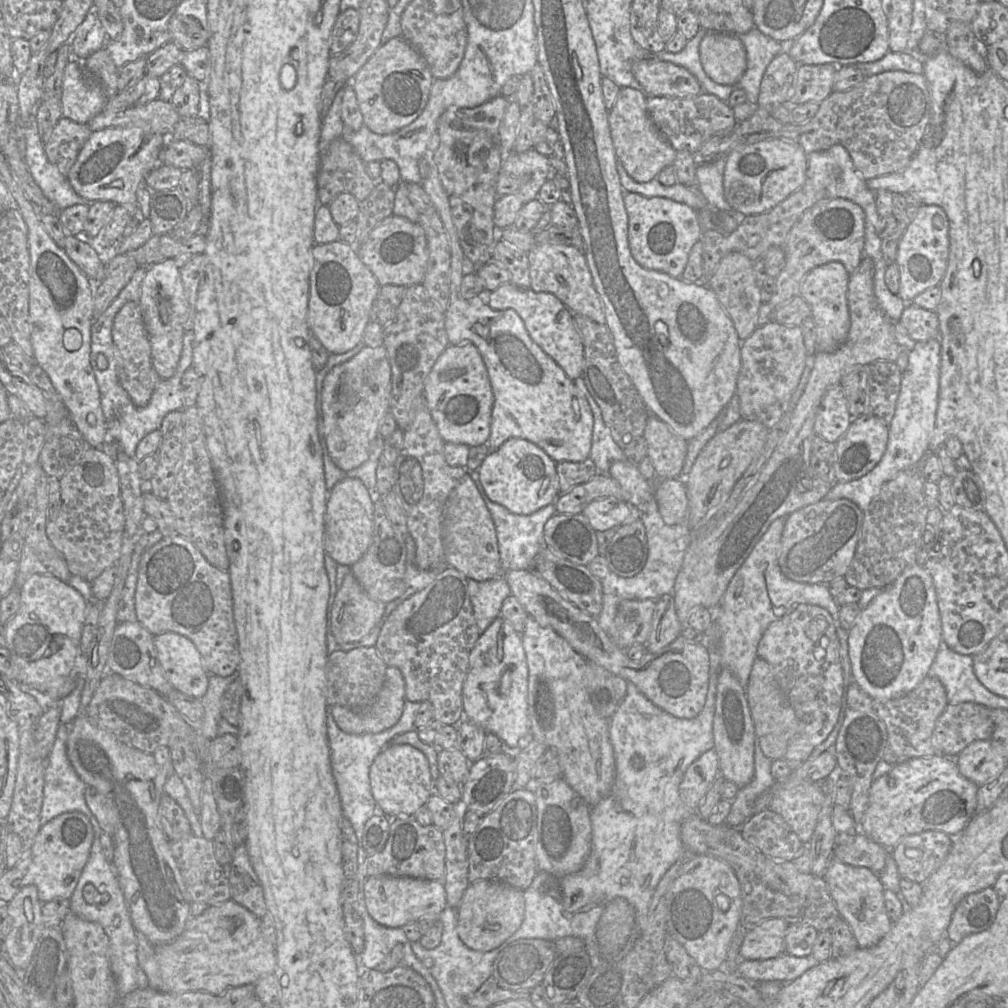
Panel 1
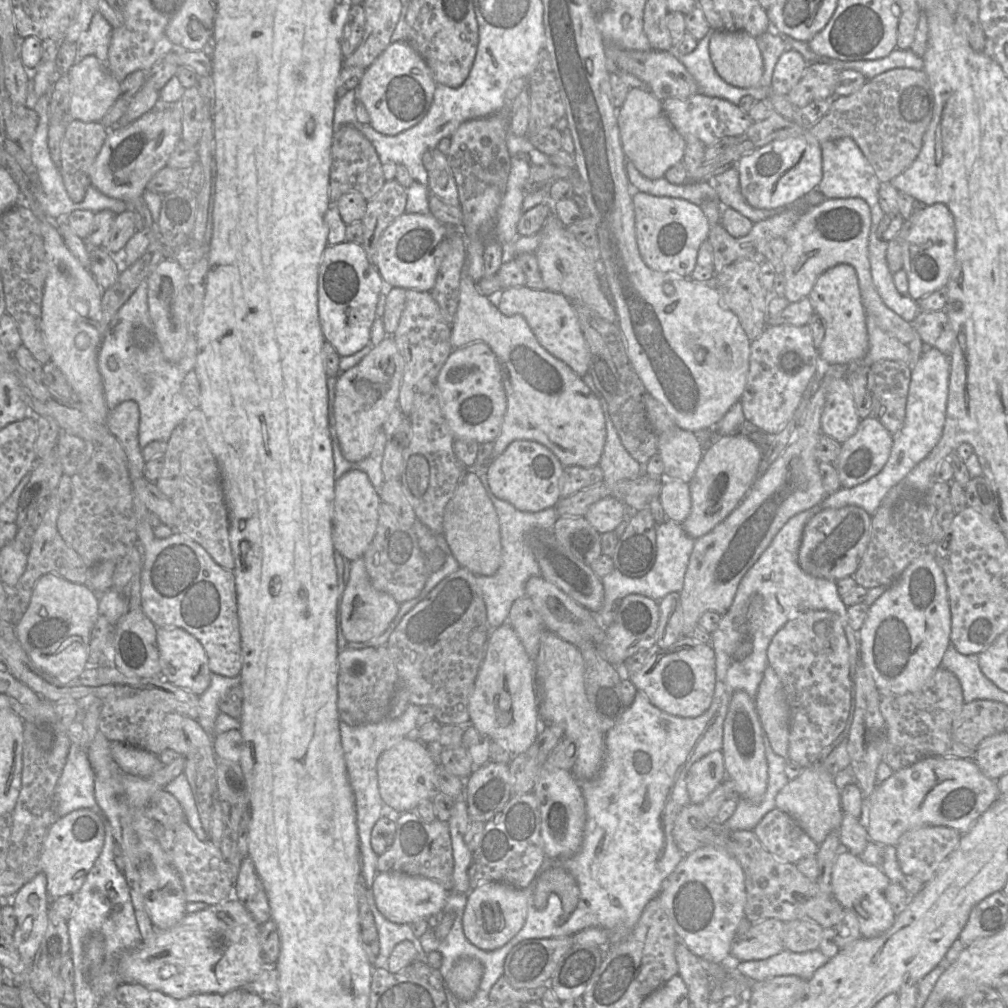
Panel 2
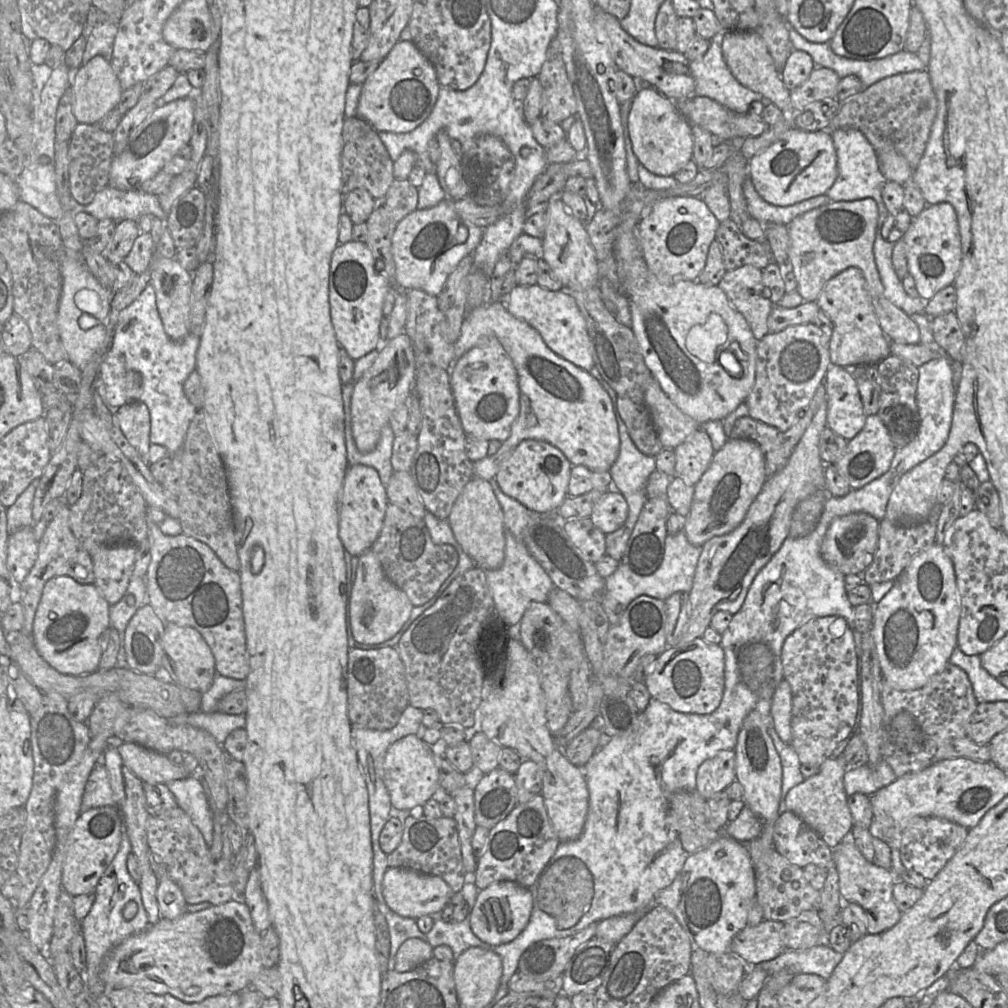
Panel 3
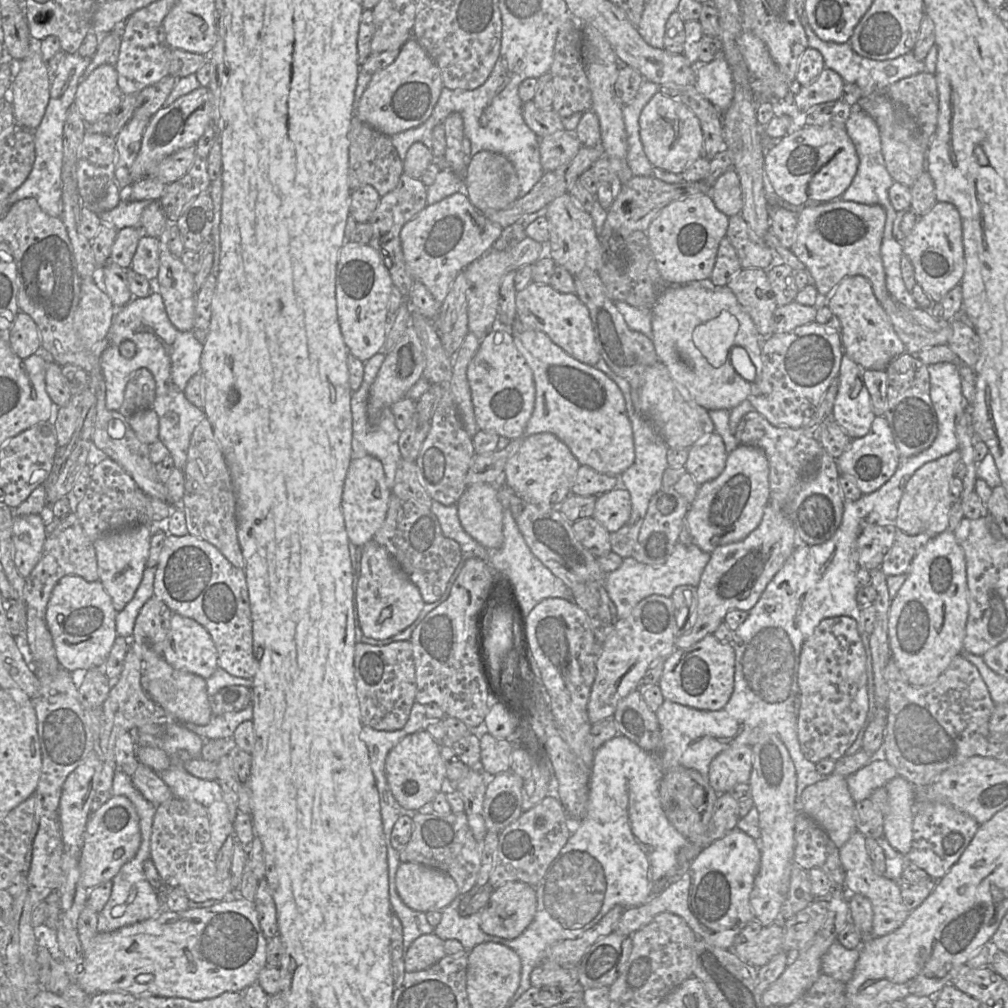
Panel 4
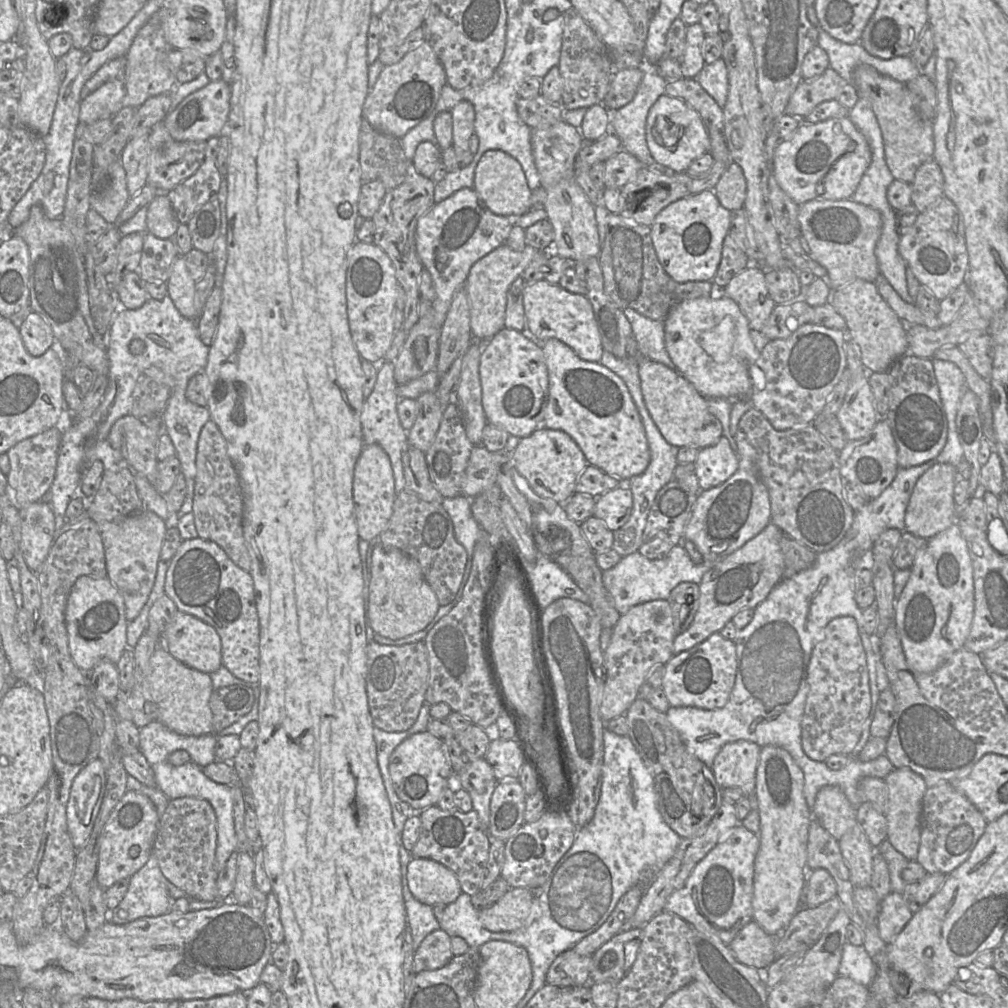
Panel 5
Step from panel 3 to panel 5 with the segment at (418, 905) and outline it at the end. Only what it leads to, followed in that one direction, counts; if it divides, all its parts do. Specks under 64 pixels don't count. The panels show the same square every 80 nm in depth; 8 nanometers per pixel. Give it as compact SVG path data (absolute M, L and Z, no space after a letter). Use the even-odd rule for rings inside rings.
M413 857L407 866L406 879L413 897L429 906L448 905L462 893L456 875L431 859Z

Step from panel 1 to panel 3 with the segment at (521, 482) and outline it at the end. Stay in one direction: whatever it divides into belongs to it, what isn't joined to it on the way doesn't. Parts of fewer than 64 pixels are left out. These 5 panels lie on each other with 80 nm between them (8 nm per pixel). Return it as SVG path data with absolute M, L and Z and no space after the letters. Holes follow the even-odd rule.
M535 439L520 442L512 454L501 464L495 480L507 496L517 500L529 510L555 513L568 497L568 484L572 464L552 444Z

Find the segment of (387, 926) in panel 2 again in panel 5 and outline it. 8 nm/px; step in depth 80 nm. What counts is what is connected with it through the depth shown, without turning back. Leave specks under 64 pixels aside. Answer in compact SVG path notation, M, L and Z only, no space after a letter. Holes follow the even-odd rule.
M405 877L402 885L407 924L413 949L416 950L429 933L439 928L439 922L434 916L433 906L423 904L413 897Z

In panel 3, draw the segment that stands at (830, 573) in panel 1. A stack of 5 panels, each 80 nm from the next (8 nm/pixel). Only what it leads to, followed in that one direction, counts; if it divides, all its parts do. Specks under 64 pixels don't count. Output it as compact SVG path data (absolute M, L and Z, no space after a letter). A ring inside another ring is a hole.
M857 512L834 519L828 526L820 546L823 560L843 575L862 574L871 564L878 546L878 529L881 519Z

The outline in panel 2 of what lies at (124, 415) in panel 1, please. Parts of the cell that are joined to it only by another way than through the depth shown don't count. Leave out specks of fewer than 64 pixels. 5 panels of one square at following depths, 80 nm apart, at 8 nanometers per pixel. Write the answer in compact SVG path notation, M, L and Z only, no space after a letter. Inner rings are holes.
M142 282L129 300L119 309L113 319L107 324L104 338L97 354L97 367L102 378L104 399L109 410L114 409L124 401L135 401L139 406L139 444L141 449L152 441L168 442L173 430L180 425L194 407L182 393L182 382L188 372L194 370L197 355L197 340L195 336L188 336L181 359L177 363L166 360L159 343L153 337L153 323L148 310L148 285ZM136 326L145 327L150 333L149 345L137 347L133 344L131 332Z

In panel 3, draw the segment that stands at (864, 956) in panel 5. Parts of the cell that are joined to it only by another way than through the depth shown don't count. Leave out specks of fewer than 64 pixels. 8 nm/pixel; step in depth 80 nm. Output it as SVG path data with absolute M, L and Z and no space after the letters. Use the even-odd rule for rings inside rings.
M826 942L801 951L785 949L776 958L752 965L747 962L746 973L751 973L755 968L760 968L773 975L781 971L796 974L816 974L827 980L835 967L839 964L843 954L834 951Z

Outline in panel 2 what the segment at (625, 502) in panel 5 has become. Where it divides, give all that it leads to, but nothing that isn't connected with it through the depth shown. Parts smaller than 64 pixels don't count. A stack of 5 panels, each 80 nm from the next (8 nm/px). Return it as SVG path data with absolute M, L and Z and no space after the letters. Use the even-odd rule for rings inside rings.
M606 497L594 503L585 518L600 533L617 528L627 515L628 508L614 497Z

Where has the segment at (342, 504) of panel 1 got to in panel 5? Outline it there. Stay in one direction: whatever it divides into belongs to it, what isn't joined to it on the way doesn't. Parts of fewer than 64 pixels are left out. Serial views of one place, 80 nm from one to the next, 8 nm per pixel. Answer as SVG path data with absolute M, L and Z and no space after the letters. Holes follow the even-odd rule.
M377 444L364 445L353 472L353 502L359 538L374 542L387 526L396 497L393 469L387 453Z

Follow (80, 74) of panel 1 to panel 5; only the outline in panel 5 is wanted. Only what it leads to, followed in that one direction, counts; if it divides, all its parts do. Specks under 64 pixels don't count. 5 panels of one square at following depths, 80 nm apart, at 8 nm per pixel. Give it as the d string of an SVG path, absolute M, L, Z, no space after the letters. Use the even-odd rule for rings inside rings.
M118 79L105 82L80 102L80 122L93 123L113 115L124 105L125 87Z

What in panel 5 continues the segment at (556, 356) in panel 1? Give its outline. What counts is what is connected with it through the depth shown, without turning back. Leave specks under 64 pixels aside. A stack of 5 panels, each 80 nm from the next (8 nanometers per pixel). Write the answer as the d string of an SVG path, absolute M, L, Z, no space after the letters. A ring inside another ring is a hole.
M545 280L537 281L523 291L525 326L538 341L557 339L570 347L582 360L599 362L603 353L593 307L586 296L573 294Z

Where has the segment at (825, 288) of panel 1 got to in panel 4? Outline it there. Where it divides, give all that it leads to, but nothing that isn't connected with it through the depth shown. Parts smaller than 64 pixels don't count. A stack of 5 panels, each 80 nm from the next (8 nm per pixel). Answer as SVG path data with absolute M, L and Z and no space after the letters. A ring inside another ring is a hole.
M853 275L844 278L822 304L828 306L840 320L839 332L844 355L862 368L885 371L892 360L906 352L904 343L895 332L866 277Z

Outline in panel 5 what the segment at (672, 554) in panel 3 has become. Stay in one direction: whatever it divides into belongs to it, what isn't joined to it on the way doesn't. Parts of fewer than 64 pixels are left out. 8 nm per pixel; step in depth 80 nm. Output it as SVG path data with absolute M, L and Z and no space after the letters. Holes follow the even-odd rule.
M679 544L660 560L650 560L639 552L622 557L615 567L603 571L602 580L614 599L616 610L622 616L636 605L654 600L669 600L672 590L682 582L700 585L703 575L713 564L710 561L693 563L685 548Z

